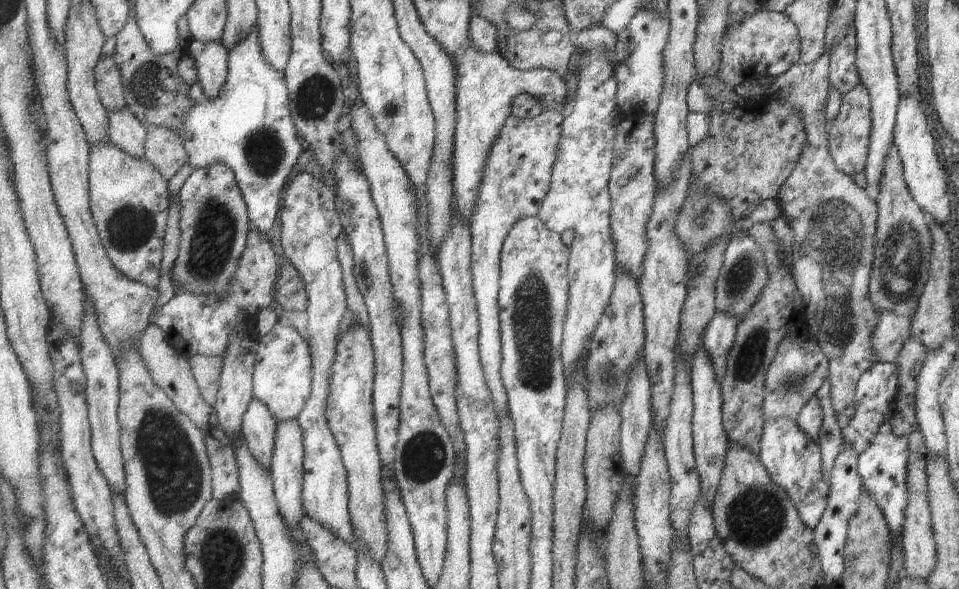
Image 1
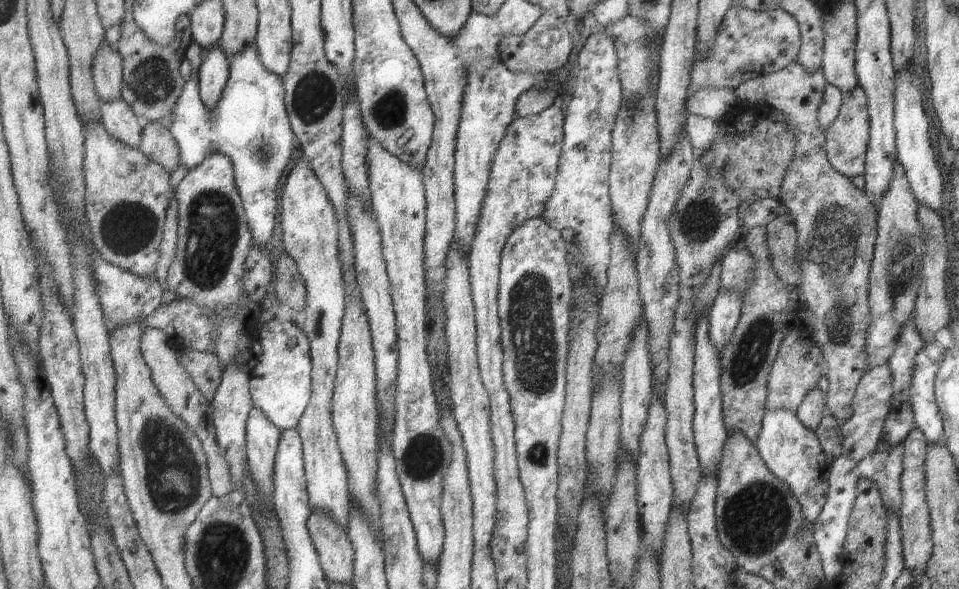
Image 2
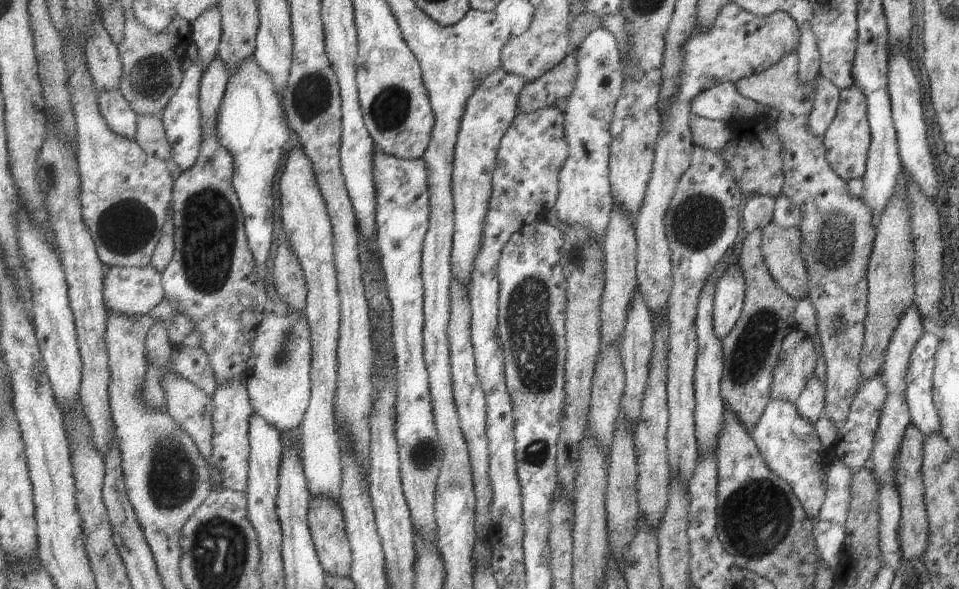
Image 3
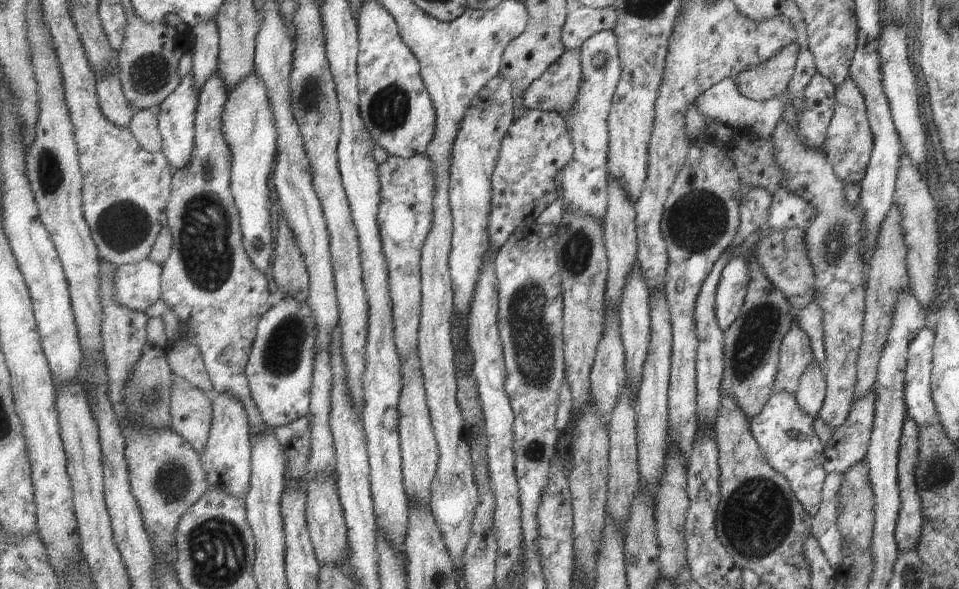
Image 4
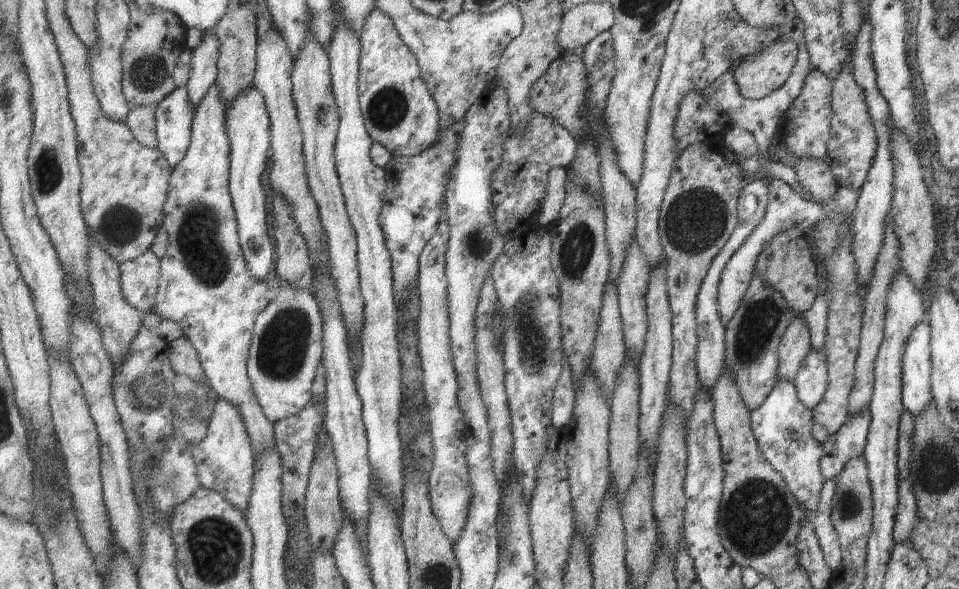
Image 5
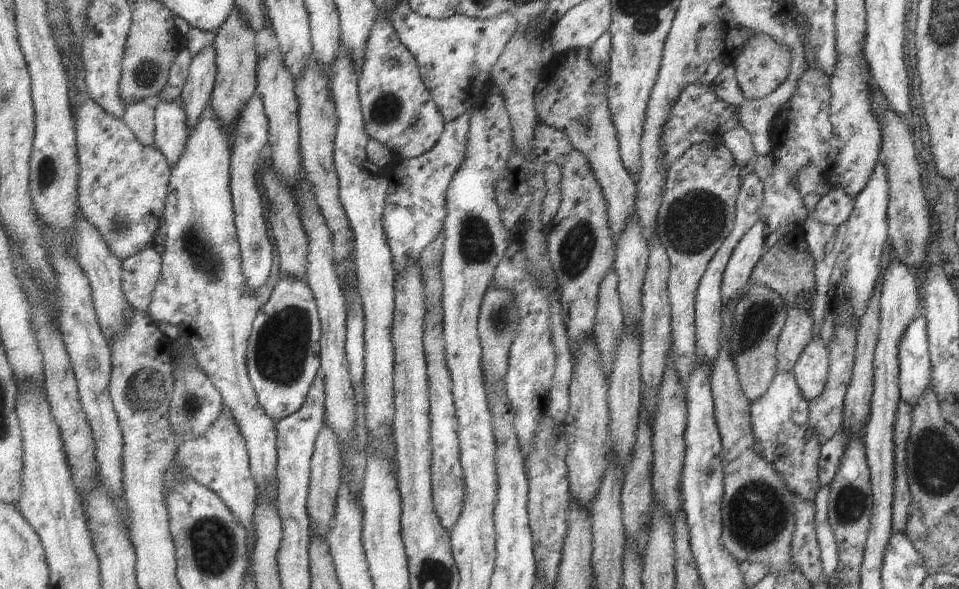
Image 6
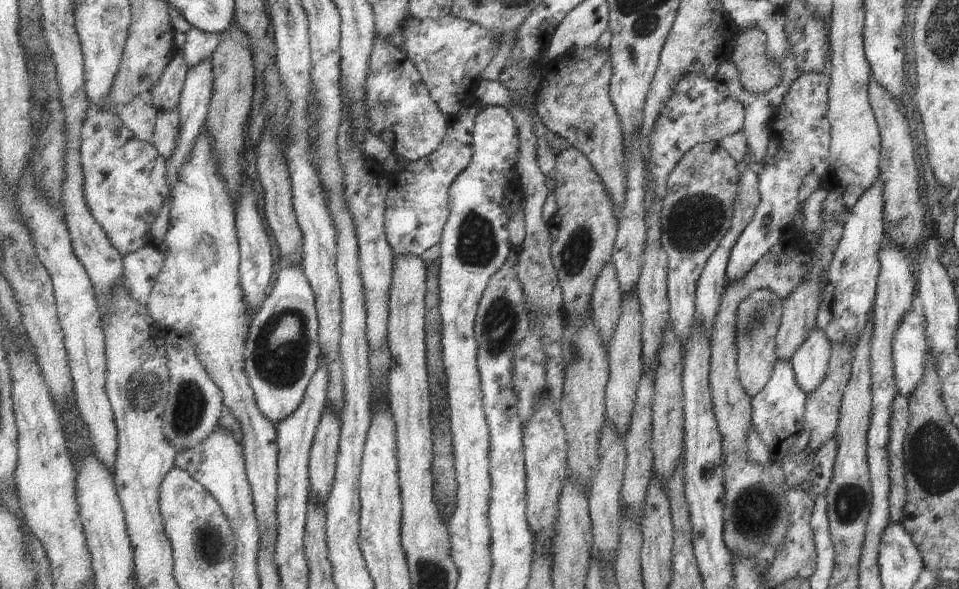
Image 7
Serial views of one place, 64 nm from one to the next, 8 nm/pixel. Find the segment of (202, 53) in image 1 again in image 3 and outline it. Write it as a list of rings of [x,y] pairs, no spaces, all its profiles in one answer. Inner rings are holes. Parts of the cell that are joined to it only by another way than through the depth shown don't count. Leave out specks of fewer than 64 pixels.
[[[221,57],[214,58],[206,68],[200,82],[200,105],[204,132],[202,150],[193,168],[182,171],[174,181],[171,214],[175,226],[175,251],[171,262],[162,274],[166,298],[179,311],[187,313],[198,322],[202,334],[202,348],[209,355],[218,386],[229,379],[245,382],[248,360],[252,358],[252,346],[258,337],[258,328],[265,318],[265,302],[269,299],[263,287],[263,278],[257,272],[256,258],[248,243],[245,215],[233,186],[236,166],[233,155],[216,137],[219,111],[227,92],[230,74]]]

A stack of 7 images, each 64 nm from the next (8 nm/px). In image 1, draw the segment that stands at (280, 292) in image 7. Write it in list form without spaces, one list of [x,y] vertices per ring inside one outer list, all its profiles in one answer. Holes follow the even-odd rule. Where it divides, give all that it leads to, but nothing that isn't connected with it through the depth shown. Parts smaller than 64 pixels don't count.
[[[276,323],[269,333],[259,338],[254,372],[254,396],[262,400],[277,421],[295,420],[312,395],[312,349],[303,336],[290,326]]]

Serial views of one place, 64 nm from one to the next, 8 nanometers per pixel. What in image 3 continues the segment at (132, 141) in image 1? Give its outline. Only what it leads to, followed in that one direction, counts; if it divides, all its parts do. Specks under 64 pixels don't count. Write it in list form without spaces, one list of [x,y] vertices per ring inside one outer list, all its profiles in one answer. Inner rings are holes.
[[[120,89],[99,94],[98,103],[101,114],[113,132],[136,141],[139,115]]]

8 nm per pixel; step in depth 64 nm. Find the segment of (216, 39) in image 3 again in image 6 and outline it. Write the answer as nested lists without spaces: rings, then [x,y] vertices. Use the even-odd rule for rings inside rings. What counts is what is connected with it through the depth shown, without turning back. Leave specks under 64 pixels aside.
[[[210,44],[192,58],[188,83],[182,92],[190,132],[212,100],[218,69],[216,58],[214,44]]]

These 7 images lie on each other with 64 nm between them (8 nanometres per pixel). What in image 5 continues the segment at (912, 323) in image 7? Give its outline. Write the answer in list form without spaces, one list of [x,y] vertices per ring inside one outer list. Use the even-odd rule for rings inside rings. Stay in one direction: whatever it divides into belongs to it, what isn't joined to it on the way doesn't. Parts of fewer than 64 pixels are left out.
[[[921,321],[909,333],[902,356],[902,408],[913,418],[918,417],[930,404],[930,326]]]

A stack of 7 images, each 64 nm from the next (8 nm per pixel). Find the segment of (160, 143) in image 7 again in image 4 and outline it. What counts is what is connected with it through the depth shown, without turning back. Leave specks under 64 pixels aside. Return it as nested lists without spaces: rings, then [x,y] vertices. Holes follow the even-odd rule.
[[[189,73],[180,82],[180,86],[172,95],[169,95],[163,104],[160,104],[156,111],[160,122],[160,133],[163,136],[163,154],[168,157],[172,166],[177,169],[185,168],[192,159],[192,152],[195,146],[196,118],[200,94],[195,86],[194,74]]]

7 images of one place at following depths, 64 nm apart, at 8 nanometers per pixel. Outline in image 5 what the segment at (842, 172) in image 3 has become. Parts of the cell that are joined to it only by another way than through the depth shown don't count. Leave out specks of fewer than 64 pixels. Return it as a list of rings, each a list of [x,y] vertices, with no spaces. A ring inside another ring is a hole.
[[[850,62],[831,82],[830,110],[832,114],[826,142],[825,160],[838,187],[849,186],[853,190],[859,190],[865,180],[877,146],[875,131],[867,112],[863,91],[854,81]]]

